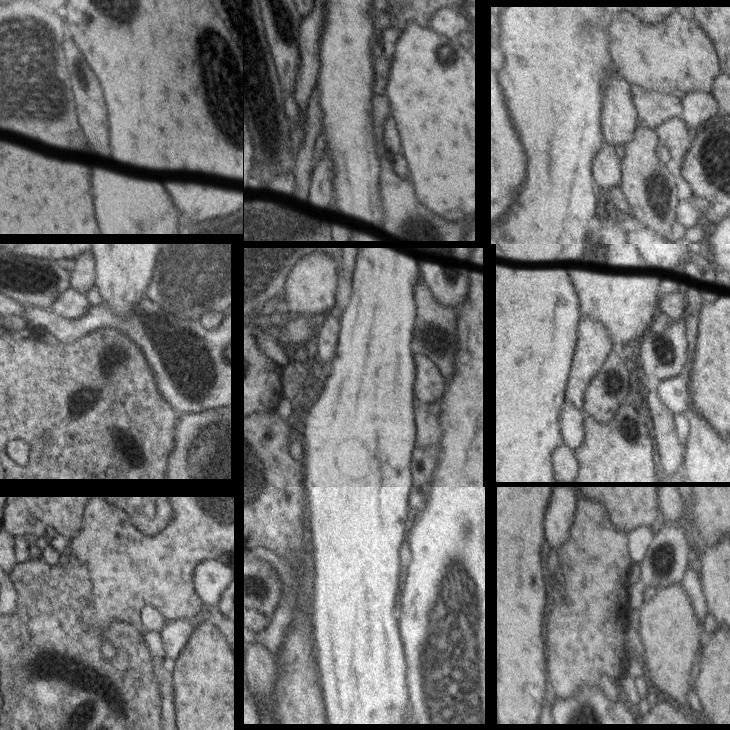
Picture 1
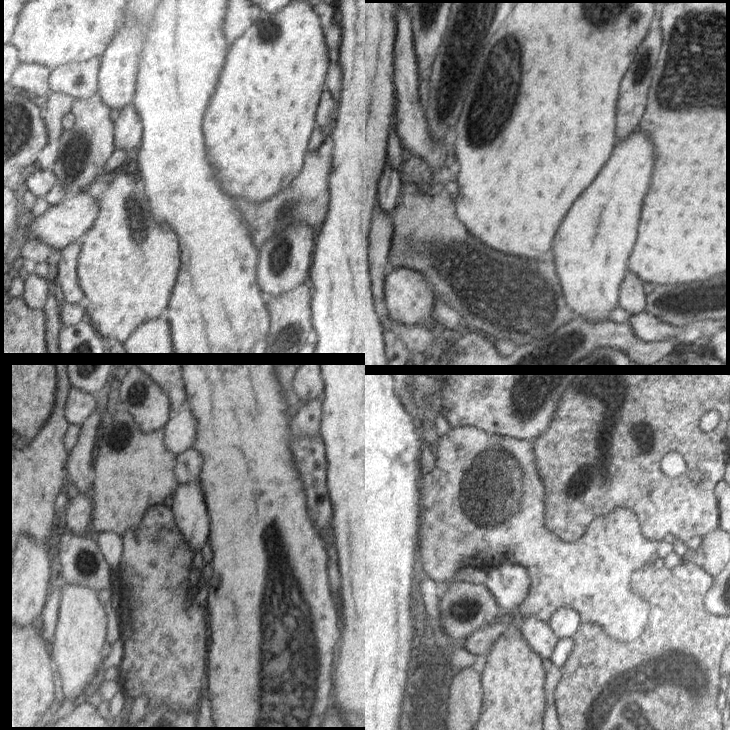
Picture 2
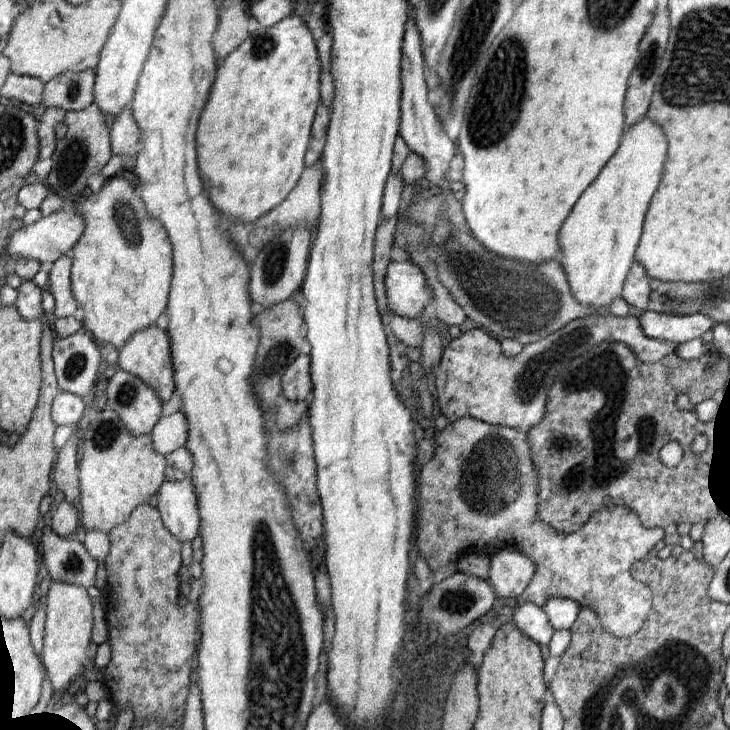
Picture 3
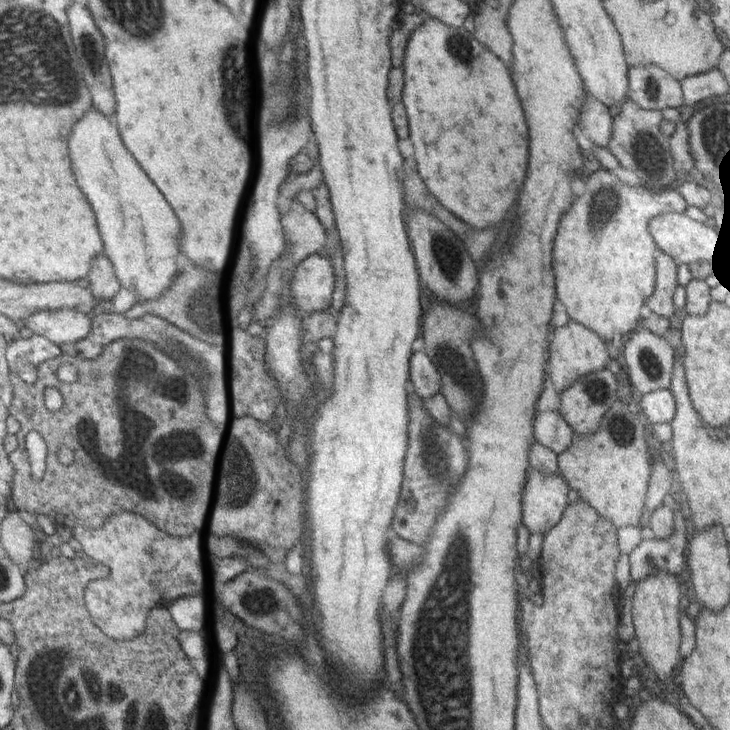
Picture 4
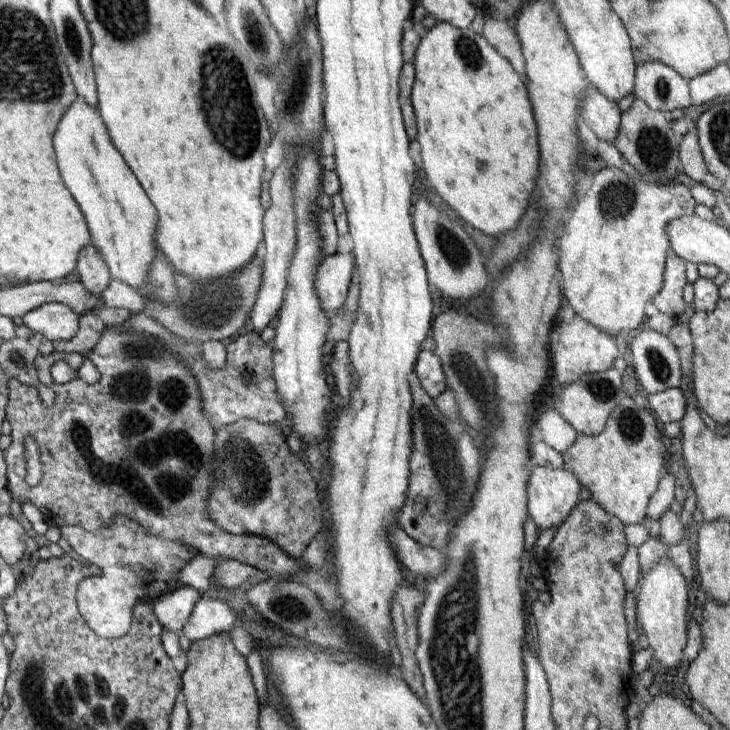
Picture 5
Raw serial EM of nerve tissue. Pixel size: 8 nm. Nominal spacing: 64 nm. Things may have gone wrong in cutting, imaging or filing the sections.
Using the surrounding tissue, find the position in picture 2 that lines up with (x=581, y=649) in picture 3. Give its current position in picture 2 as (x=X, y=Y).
(x=581, y=659)

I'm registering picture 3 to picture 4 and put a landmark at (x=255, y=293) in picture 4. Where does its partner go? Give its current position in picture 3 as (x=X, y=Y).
(x=456, y=295)

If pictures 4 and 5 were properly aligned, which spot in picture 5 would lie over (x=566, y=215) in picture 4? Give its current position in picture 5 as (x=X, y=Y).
(x=573, y=216)

